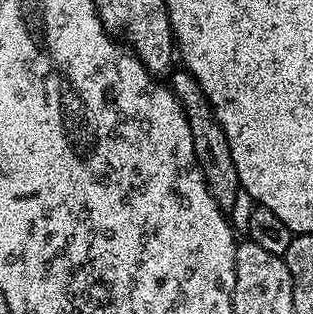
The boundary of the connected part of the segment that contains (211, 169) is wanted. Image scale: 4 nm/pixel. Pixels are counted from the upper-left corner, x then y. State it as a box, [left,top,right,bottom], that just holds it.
[169,67,240,211]

